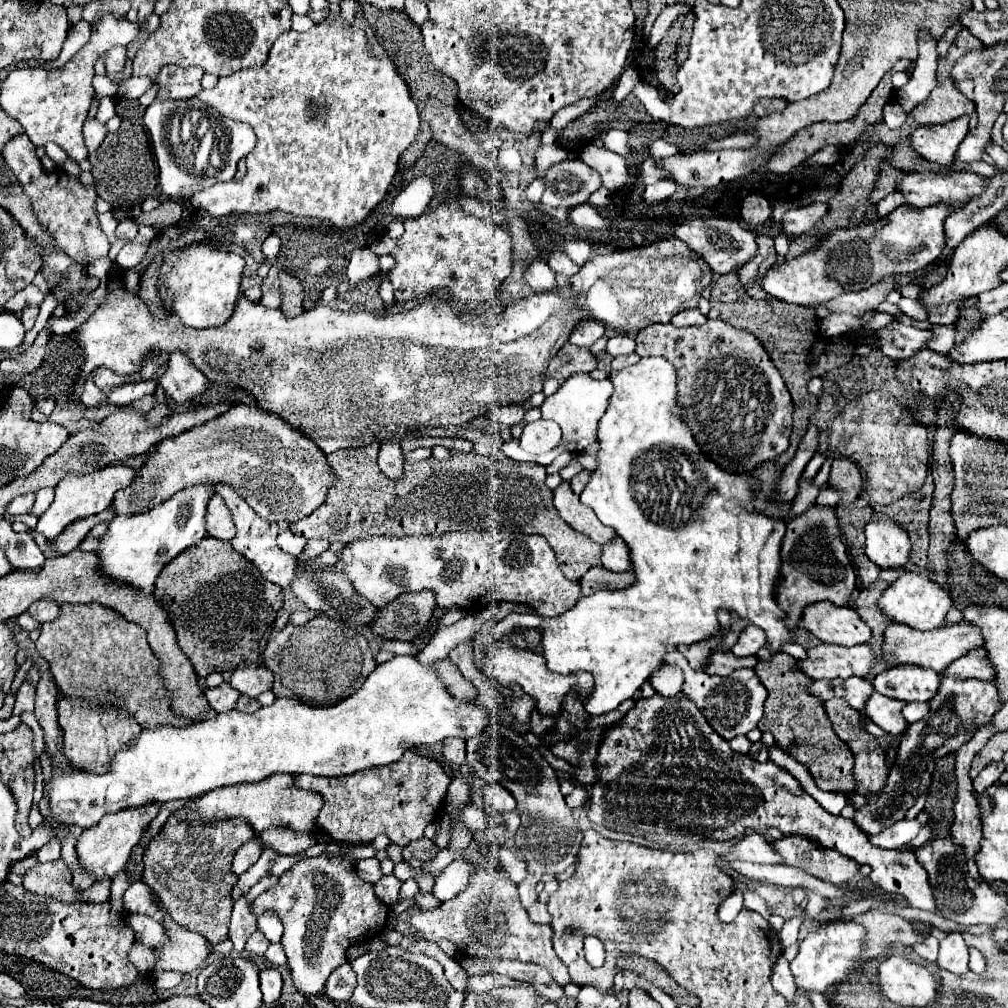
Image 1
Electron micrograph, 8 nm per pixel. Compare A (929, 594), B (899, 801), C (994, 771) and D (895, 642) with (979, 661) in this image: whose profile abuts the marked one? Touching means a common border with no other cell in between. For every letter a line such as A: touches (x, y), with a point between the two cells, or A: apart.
A: apart
B: touches (968, 678)
C: apart
D: touches (961, 656)

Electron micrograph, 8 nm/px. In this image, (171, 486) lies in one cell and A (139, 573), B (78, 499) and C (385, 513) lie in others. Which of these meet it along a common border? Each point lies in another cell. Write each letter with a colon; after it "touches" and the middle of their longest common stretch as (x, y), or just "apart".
A: touches (167, 499)
B: touches (125, 487)
C: touches (325, 495)

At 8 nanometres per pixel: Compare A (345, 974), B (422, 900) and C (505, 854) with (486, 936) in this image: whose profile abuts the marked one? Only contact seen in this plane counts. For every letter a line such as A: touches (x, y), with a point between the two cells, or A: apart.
A: apart
B: touches (427, 909)
C: touches (512, 880)

